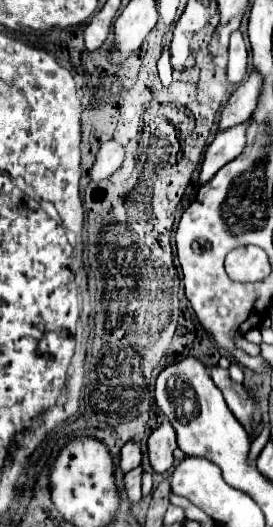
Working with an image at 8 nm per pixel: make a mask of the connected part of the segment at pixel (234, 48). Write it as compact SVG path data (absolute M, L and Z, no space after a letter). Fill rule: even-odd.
M234 32L230 36L228 46L228 66L226 66L226 78L232 86L240 84L248 72L248 50L244 44L244 38L240 32Z

